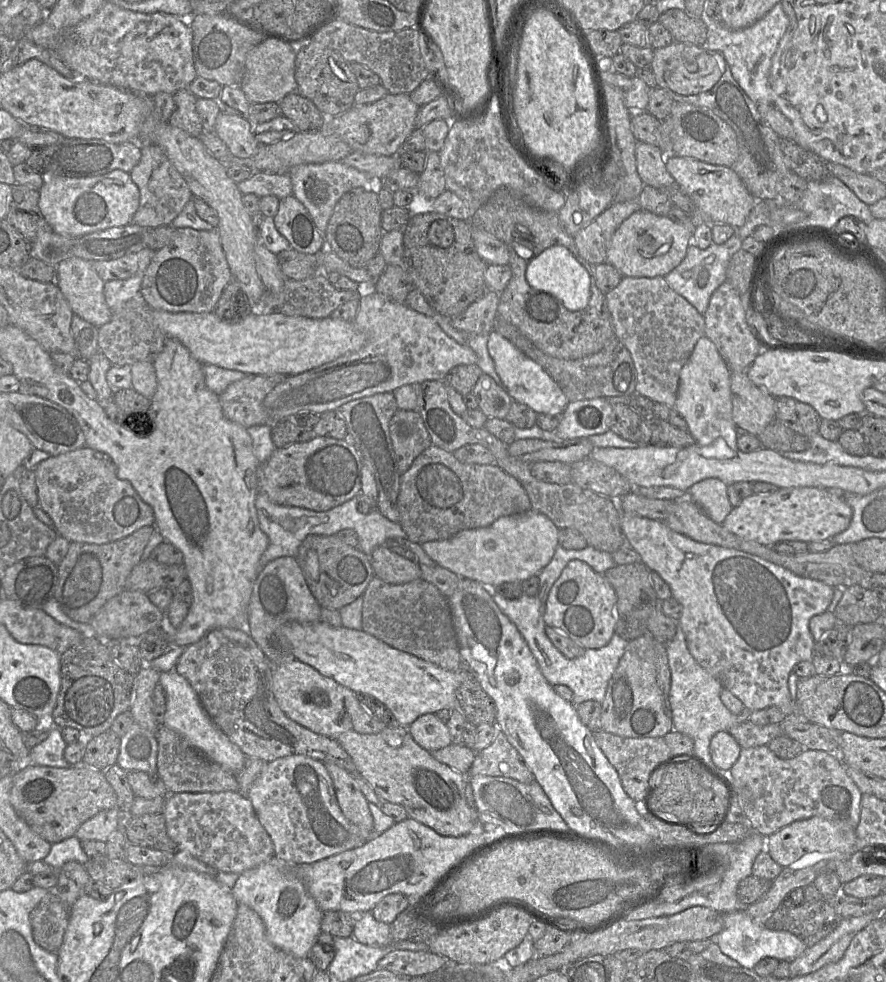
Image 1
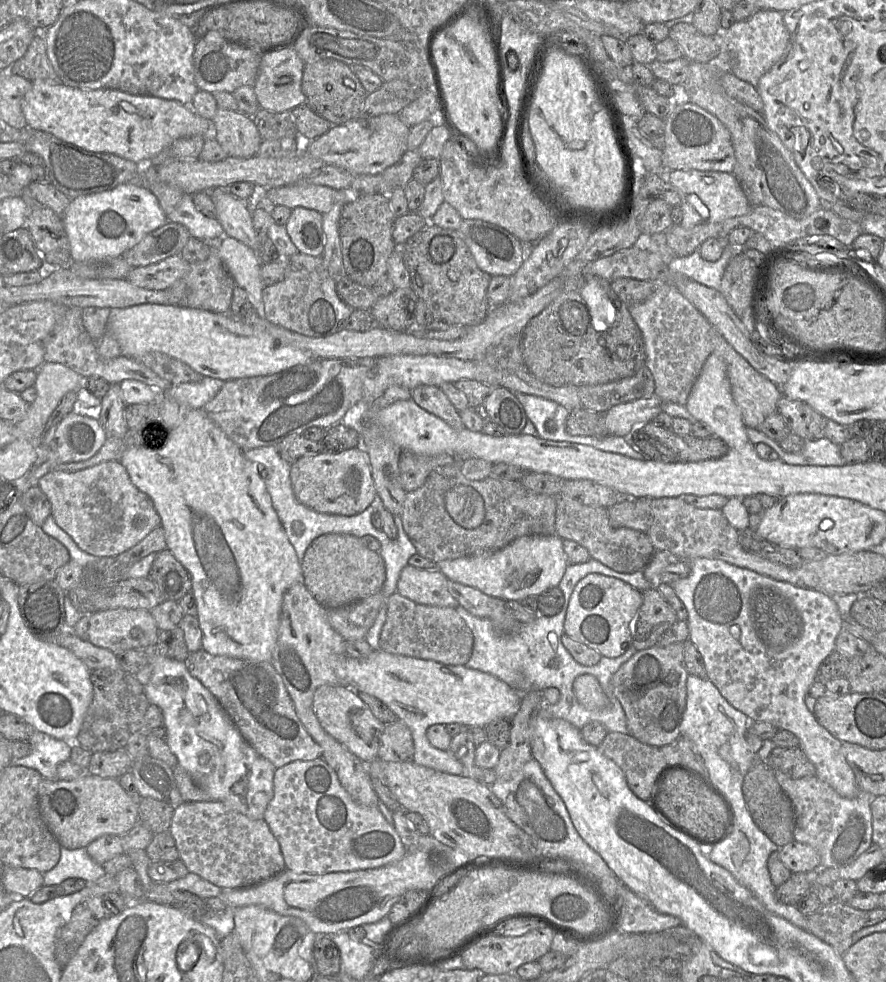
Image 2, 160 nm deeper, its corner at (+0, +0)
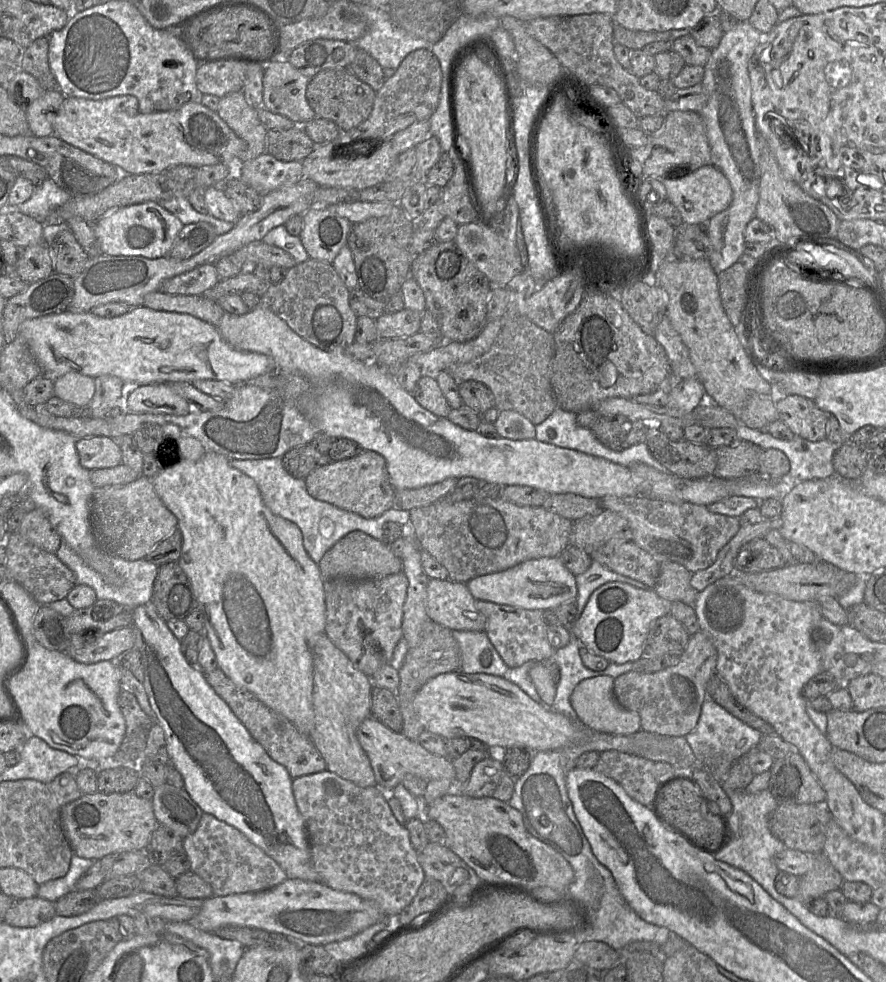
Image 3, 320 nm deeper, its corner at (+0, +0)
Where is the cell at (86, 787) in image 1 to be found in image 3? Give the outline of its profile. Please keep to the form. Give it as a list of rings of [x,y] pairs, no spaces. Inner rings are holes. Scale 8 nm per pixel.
[[[134,791],[82,794],[60,808],[60,820],[72,852],[80,858],[95,861],[113,853],[145,850],[159,825],[151,801],[138,797]]]

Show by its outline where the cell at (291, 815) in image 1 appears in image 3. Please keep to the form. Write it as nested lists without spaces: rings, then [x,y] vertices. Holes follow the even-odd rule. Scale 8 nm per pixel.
[[[326,769],[293,779],[292,790],[304,821],[312,863],[323,884],[374,902],[388,917],[411,903],[426,876],[408,831],[395,819],[378,787],[359,787]]]

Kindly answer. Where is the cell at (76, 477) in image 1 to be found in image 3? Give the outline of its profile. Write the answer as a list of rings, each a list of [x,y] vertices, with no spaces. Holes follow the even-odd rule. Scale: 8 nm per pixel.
[[[139,476],[123,485],[95,488],[91,501],[91,523],[100,547],[127,560],[144,559],[161,541],[178,531],[175,515],[155,492],[151,479]]]

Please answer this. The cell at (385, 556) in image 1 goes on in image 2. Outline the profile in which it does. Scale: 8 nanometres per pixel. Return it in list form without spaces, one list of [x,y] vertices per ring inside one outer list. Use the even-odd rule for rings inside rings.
[[[406,565],[397,582],[397,592],[423,605],[456,609],[458,601],[448,590],[449,579],[436,568],[427,570]]]

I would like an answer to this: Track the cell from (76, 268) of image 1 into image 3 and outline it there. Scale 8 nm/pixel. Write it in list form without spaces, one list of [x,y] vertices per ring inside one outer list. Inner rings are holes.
[[[156,201],[110,209],[92,224],[103,254],[144,256],[151,259],[168,256],[177,235],[184,226],[175,215]]]

